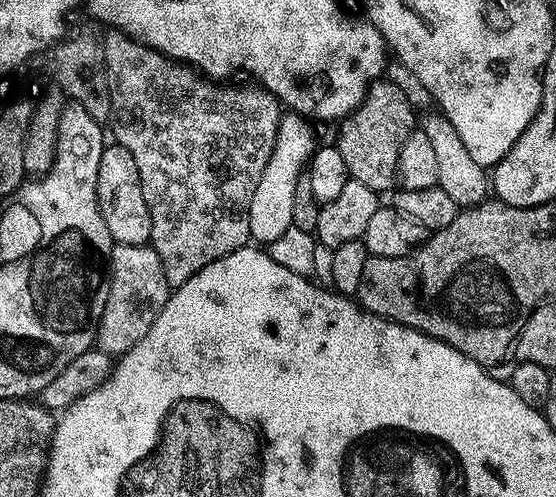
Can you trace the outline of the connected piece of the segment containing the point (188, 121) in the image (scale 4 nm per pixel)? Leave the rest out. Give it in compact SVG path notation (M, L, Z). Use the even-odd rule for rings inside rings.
M115 30L109 31L103 37L104 69L108 71L108 89L112 95L112 114L110 125L115 143L121 144L126 150L130 150L134 156L135 165L138 166L138 178L141 179L142 194L145 195L146 206L150 210L150 218L153 220L151 248L156 251L162 262L162 270L166 274L169 285L173 289L182 287L198 270L210 266L218 258L226 258L234 250L245 247L250 240L250 198L254 198L254 190L258 186L258 178L262 178L262 170L266 170L266 162L270 162L270 154L274 150L274 142L278 134L282 105L276 99L273 92L263 86L256 88L235 88L232 82L217 82L201 74L193 65L181 62L179 59L163 56L158 50L147 48L133 40L131 36L123 35Z

